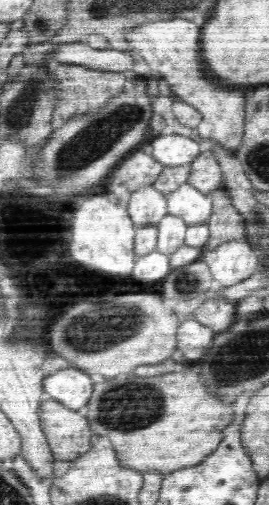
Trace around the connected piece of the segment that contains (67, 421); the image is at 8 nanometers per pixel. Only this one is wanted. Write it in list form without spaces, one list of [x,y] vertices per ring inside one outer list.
[[[56,399],[42,400],[41,428],[56,461],[72,462],[93,448],[89,420]]]

